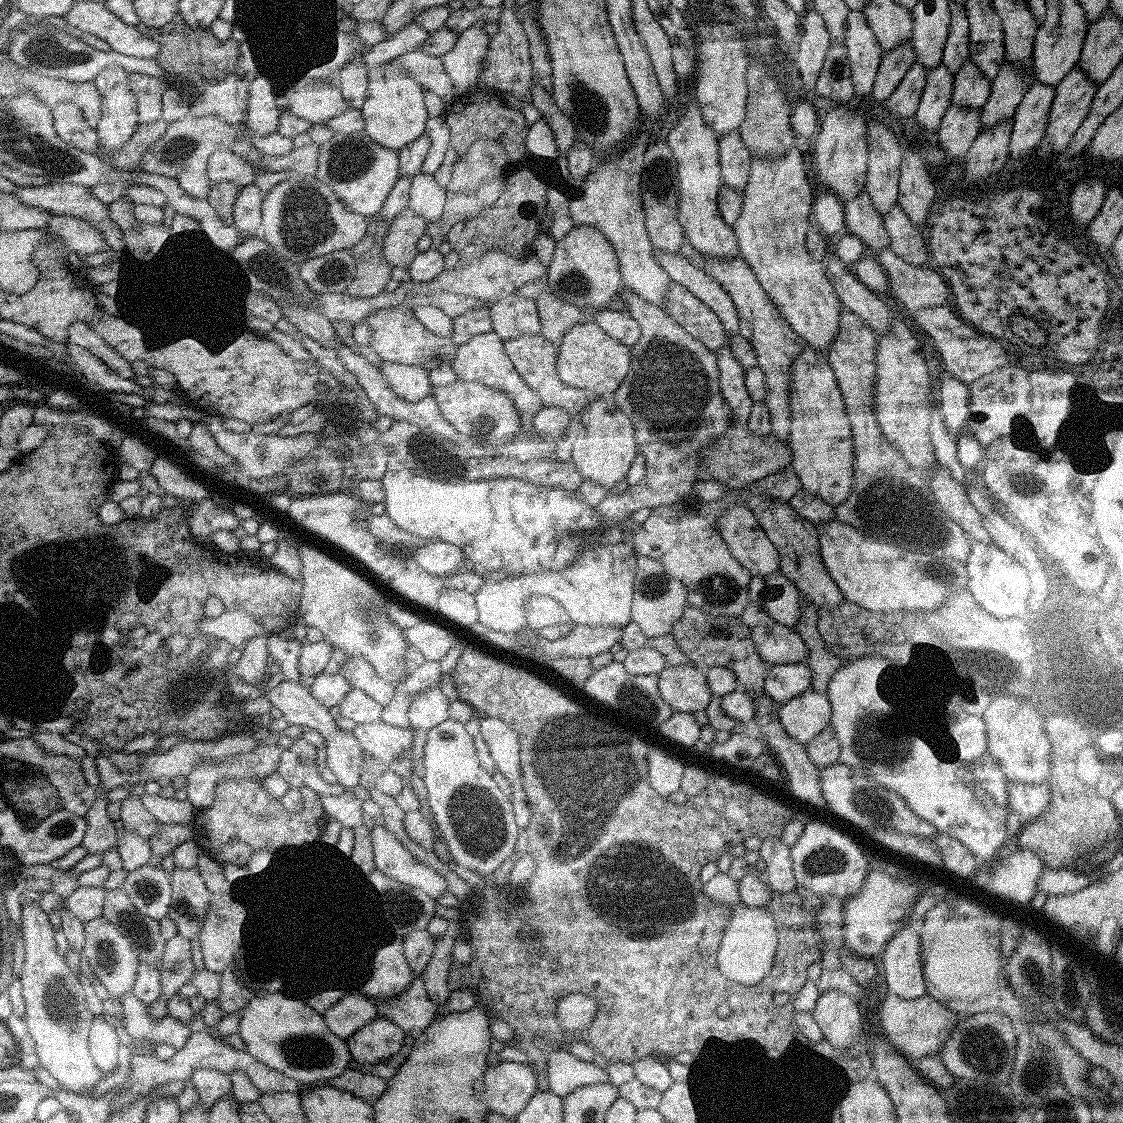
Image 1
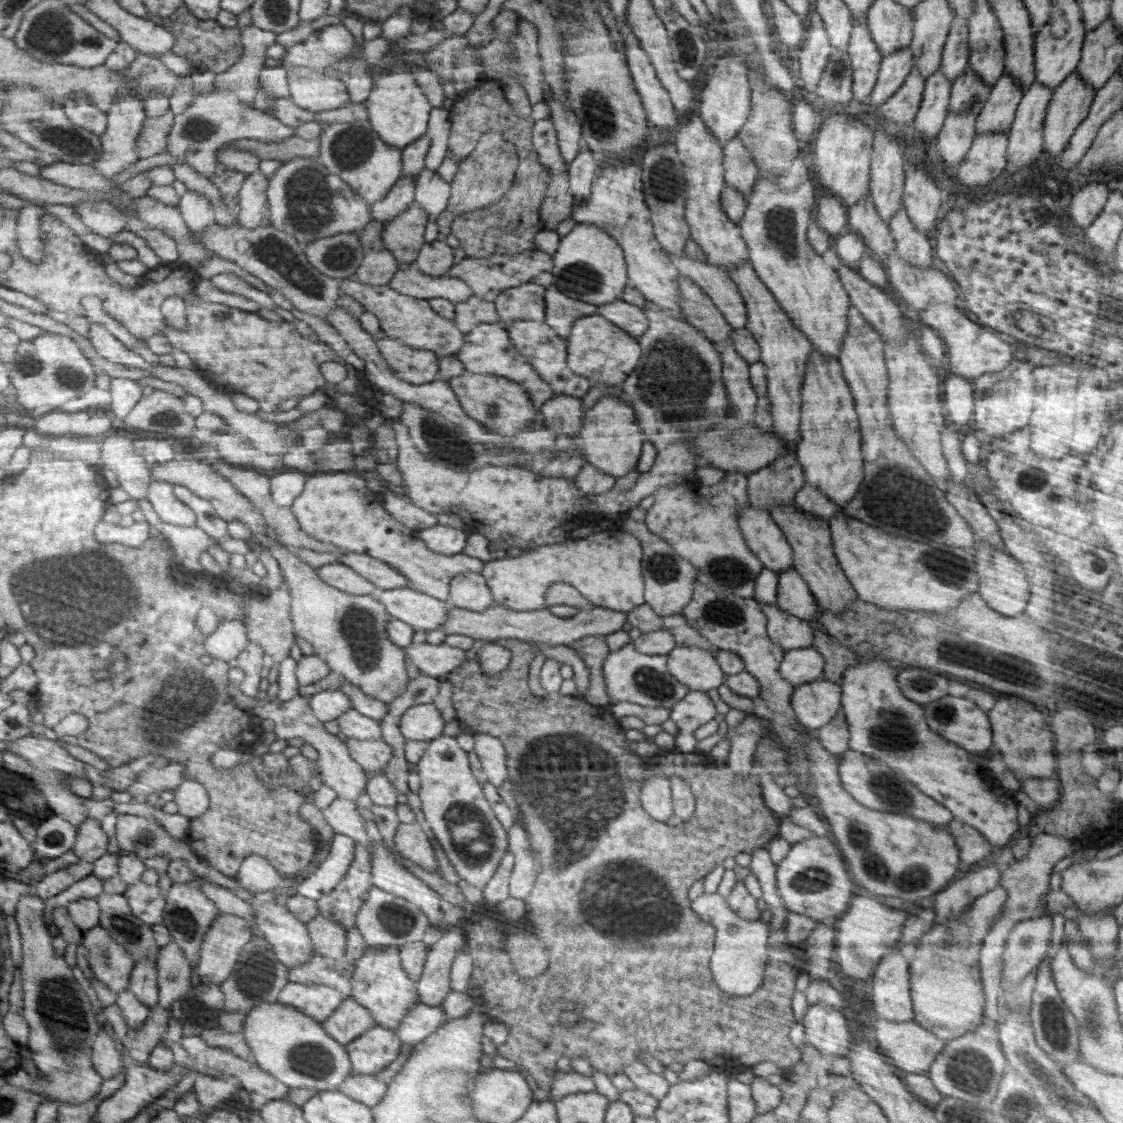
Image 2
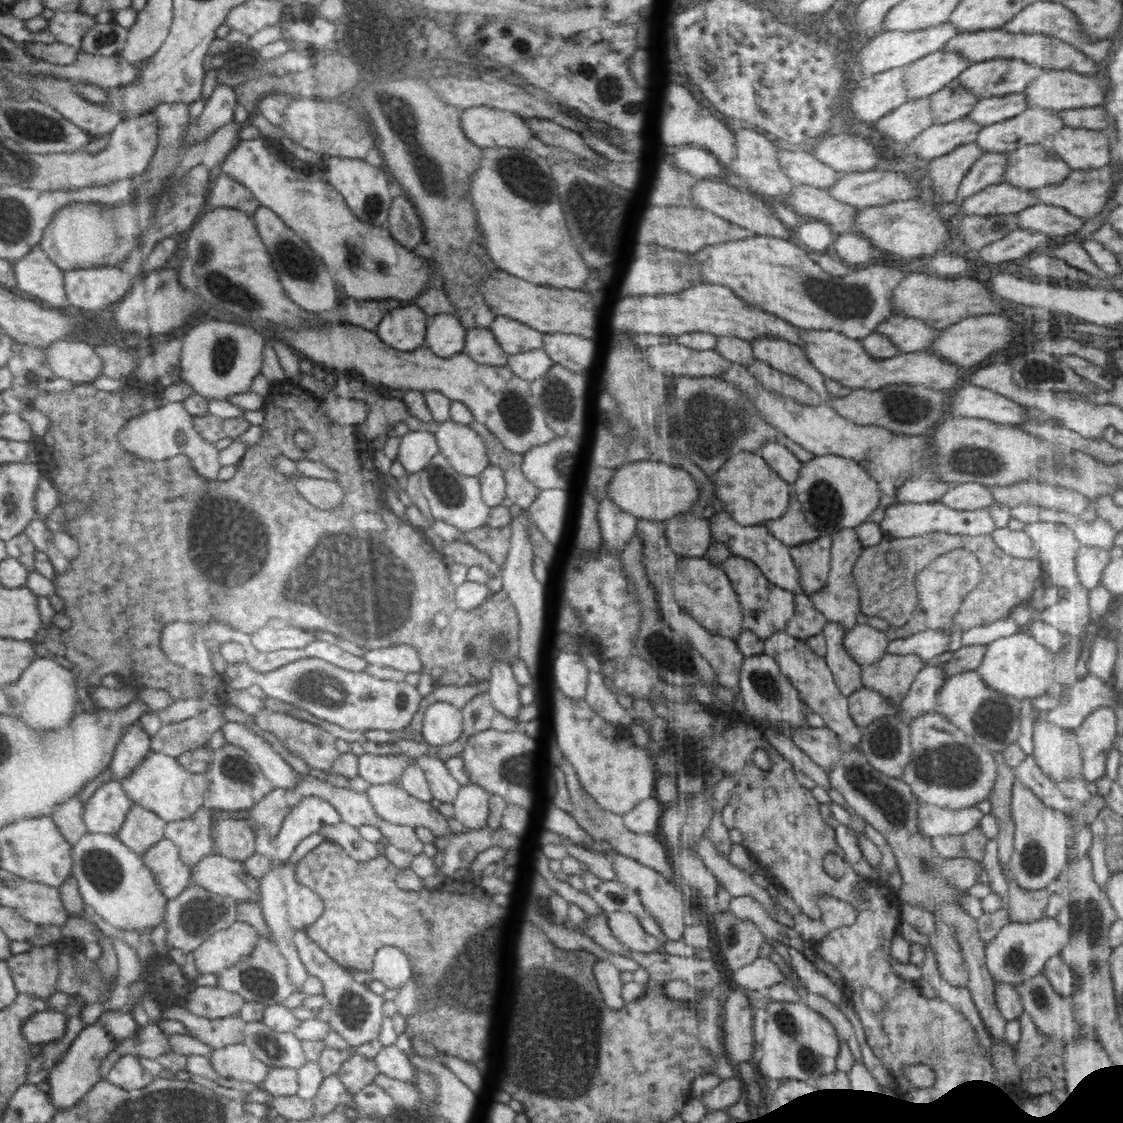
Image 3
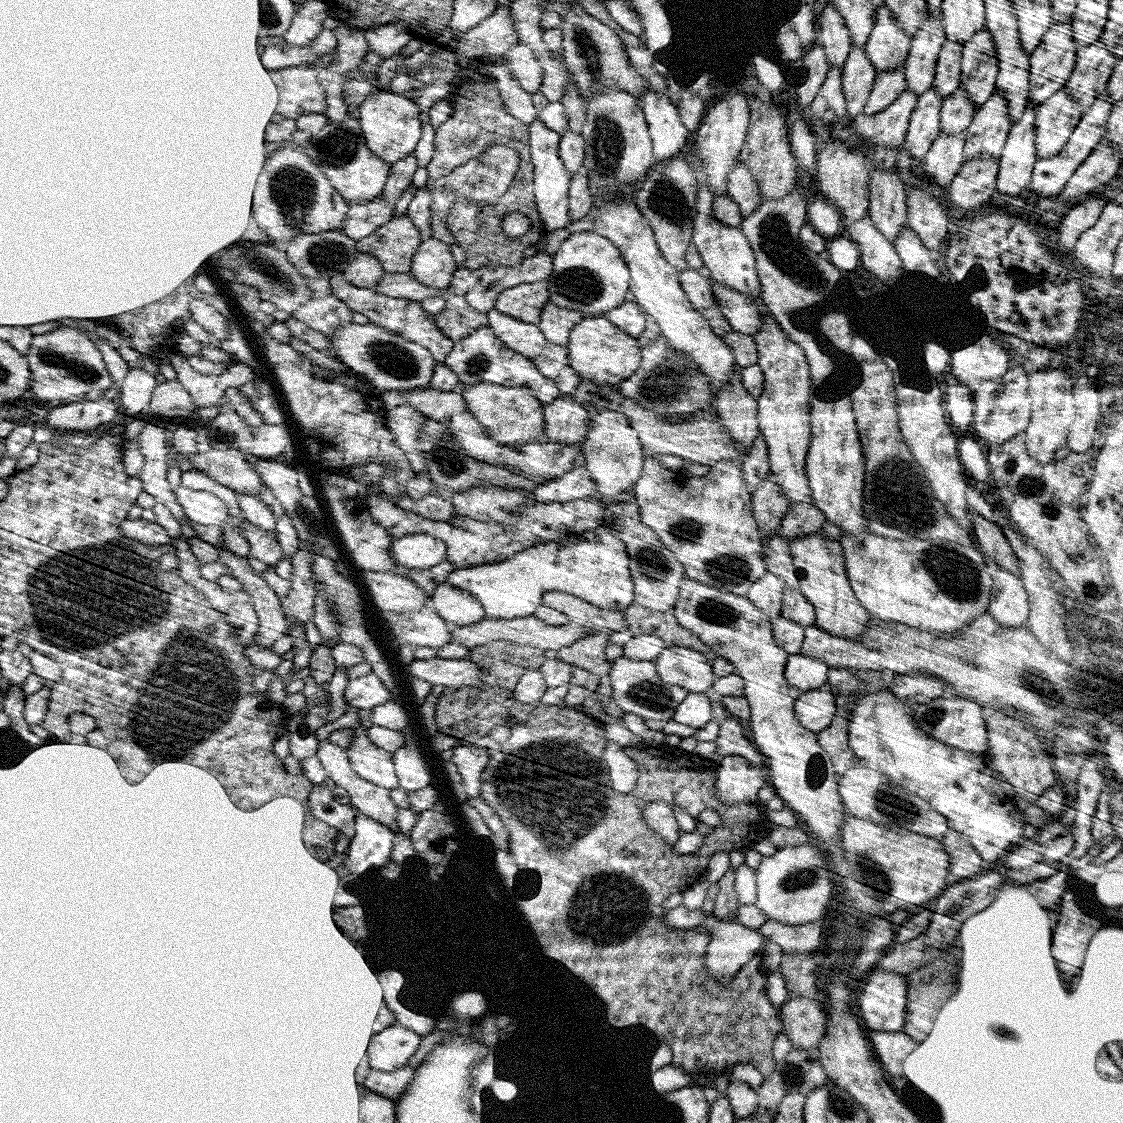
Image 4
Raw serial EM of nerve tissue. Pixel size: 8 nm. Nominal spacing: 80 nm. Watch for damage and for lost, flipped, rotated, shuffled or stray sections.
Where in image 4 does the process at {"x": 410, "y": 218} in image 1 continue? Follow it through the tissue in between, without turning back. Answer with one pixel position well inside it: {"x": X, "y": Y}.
{"x": 395, "y": 244}

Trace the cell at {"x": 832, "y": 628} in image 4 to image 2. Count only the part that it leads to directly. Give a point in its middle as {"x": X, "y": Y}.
{"x": 813, "y": 555}

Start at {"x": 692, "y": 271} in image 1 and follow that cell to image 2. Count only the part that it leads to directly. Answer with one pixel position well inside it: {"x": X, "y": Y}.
{"x": 718, "y": 285}

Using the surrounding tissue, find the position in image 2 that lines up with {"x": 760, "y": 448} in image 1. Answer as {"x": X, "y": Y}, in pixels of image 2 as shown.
{"x": 765, "y": 438}

